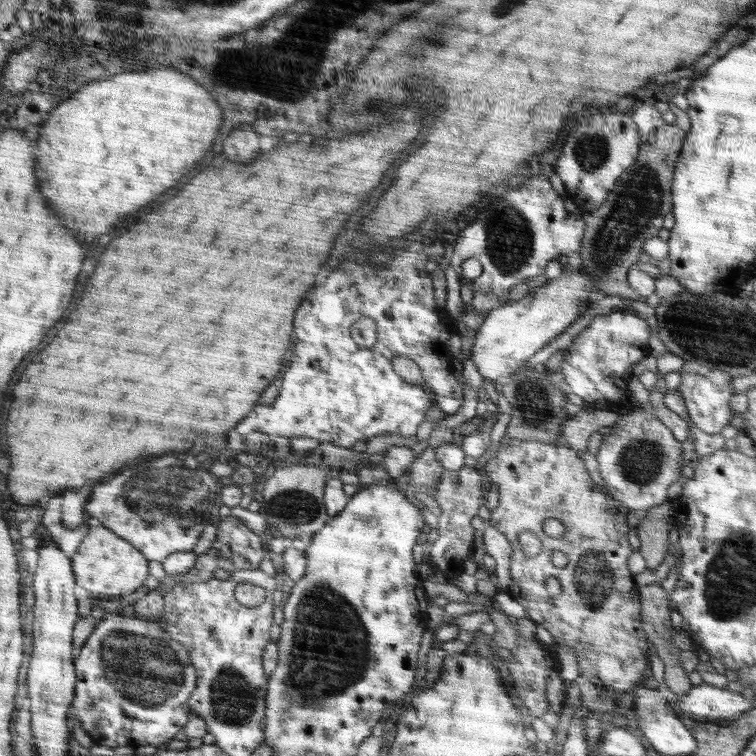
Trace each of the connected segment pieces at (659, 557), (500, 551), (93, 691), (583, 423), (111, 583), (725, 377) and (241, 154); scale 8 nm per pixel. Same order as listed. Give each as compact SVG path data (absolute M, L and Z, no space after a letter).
M671 502L646 509L646 516L640 520L636 527L640 538L640 554L646 561L648 570L656 570L668 552L668 546L672 543L668 540L668 534L672 526L673 507Z
M485 526L483 530L485 550L496 561L495 574L498 576L499 592L505 591L512 582L509 573L509 564L512 560L512 543L500 533L496 527Z
M107 614L98 625L94 628L93 634L86 640L86 643L82 646L81 652L75 661L76 674L78 674L79 682L76 690L76 706L72 710L72 716L80 720L84 730L88 733L88 736L93 740L94 744L102 744L110 748L116 746L146 746L151 744L152 746L162 747L167 744L171 739L181 736L182 730L188 719L191 717L189 699L192 692L196 687L196 670L190 662L190 656L186 648L182 644L178 644L176 640L172 640L168 636L167 632L162 630L160 624L156 622L148 622L148 620L140 620L140 618L126 618L124 615L111 615Z
M582 410L562 424L562 438L580 457L587 451L587 442L590 436L602 426L614 425L619 416L620 413L614 411L597 410L594 413L587 413Z
M96 523L91 524L88 534L72 556L72 570L75 570L76 582L89 592L94 602L128 595L140 588L150 580L148 563L149 560L130 541L116 535L112 529Z
M685 361L679 372L681 374L681 383L677 389L680 391L680 395L684 397L692 422L696 424L699 430L707 434L720 433L724 426L728 426L734 417L729 406L730 398L734 394L732 376L724 370L688 361Z
M242 126L242 128L234 130L224 140L224 156L230 162L246 164L246 162L252 162L258 154L260 154L258 134L250 126Z

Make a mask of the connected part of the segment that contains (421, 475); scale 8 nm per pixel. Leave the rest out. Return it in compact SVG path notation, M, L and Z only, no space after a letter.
M427 447L420 457L412 461L410 466L410 481L408 482L408 496L414 492L424 492L432 495L443 474L443 466L436 460L435 448Z

